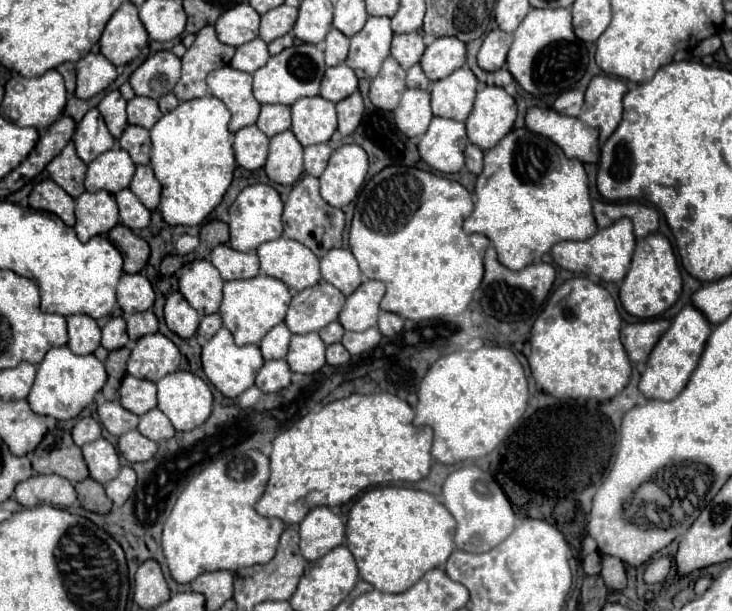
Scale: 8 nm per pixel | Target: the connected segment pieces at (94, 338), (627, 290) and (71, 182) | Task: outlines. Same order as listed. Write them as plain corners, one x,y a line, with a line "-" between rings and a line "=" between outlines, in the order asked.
69,315
69,343
67,347
77,355
89,355
99,347
101,329
89,315
=
651,233
643,239
637,239
631,267
619,289
619,299
623,309
635,317
651,319
661,315
665,309
669,309
679,295
681,295
681,273
677,267
672,244
659,233
=
69,141
65,149
49,163
49,177
65,189
73,199
77,199
85,191
85,173
87,165
77,157
73,143

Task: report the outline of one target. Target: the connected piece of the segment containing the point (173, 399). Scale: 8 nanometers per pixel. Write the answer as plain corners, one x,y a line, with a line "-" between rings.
175,371
163,377
161,381
157,381
157,401
159,401
157,409
161,409
169,417
169,421
177,431
191,431
209,419
213,395
209,385
197,375
189,371

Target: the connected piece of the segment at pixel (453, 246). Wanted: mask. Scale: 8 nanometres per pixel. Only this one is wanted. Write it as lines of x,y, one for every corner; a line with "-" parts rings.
393,165
365,183
355,203
349,245
361,267
361,273
369,279
379,279
385,283
387,293
381,301
383,311
421,321
459,315
467,309
475,289
483,279
483,253
489,247
489,239
485,235
465,235
461,229
471,211
473,199
463,185
415,167

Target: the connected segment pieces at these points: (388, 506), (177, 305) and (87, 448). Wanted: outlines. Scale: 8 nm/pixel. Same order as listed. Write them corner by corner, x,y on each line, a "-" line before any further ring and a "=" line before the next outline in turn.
385,485
385,487
375,487
365,491
355,501
355,505
349,511
345,537
347,537
345,545
357,561
359,577
363,581
371,583
375,589
383,593
403,593
411,585
415,585
429,569
445,565
451,551
455,549
455,543
453,543
455,519
445,509
445,505
439,503
431,493
409,489
409,487
=
171,293
165,303
165,323
167,327
177,333
183,339
189,339
195,335
199,327
199,315
197,311
181,297
181,293
=
97,439
93,443
87,443
81,447
85,463
89,467
89,475
105,485
119,473
119,455
115,447
107,439

